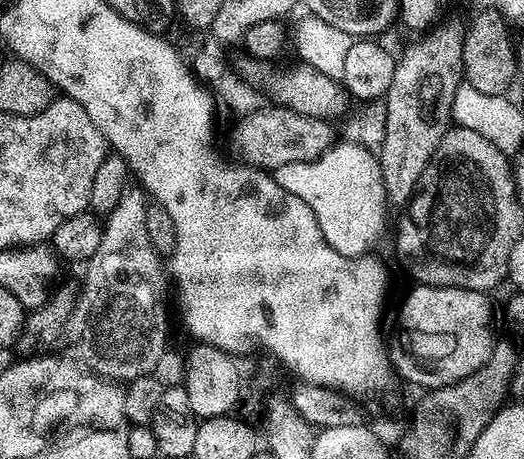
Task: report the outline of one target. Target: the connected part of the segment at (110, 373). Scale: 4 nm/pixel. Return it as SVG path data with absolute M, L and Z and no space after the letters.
M127 184L120 195L120 203L112 207L104 221L100 251L92 255L86 269L86 282L80 285L76 311L68 323L66 333L78 333L82 341L94 337L94 365L101 376L119 383L129 383L138 377L155 372L154 368L166 353L166 277L162 274L163 258L152 247L148 235L148 194L141 184Z

